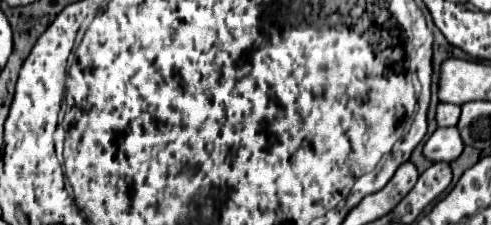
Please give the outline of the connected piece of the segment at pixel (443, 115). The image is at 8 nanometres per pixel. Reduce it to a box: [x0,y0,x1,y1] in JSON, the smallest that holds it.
[435,102,461,126]

